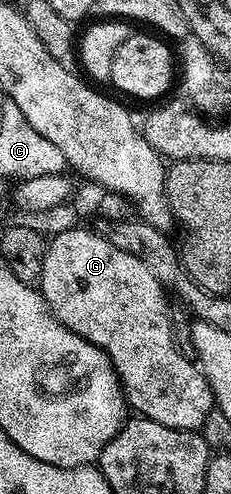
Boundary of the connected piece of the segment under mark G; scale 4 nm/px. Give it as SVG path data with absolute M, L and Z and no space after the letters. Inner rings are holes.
M75 226L54 234L47 243L40 291L50 307L50 313L63 326L104 350L106 357L114 364L118 381L122 383L127 405L133 411L135 408L139 417L155 420L169 428L193 432L201 429L208 414L215 411L214 395L201 367L184 355L174 340L175 325L170 324L170 308L166 305L167 289L156 282L152 270L148 270L140 258L124 254L124 250L112 246L112 242L99 236L97 231L90 229L89 232L82 226Z

